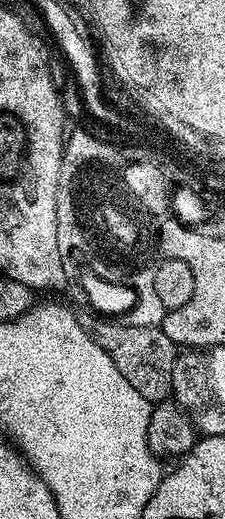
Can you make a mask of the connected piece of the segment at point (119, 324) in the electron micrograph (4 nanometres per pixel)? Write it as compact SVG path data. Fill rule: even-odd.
M87 312L79 315L80 323L86 333L108 353L110 360L130 380L130 385L150 403L165 401L172 393L172 377L174 376L174 360L178 347L162 332L159 326L138 328L128 326L122 320L113 320L108 316L97 316Z

